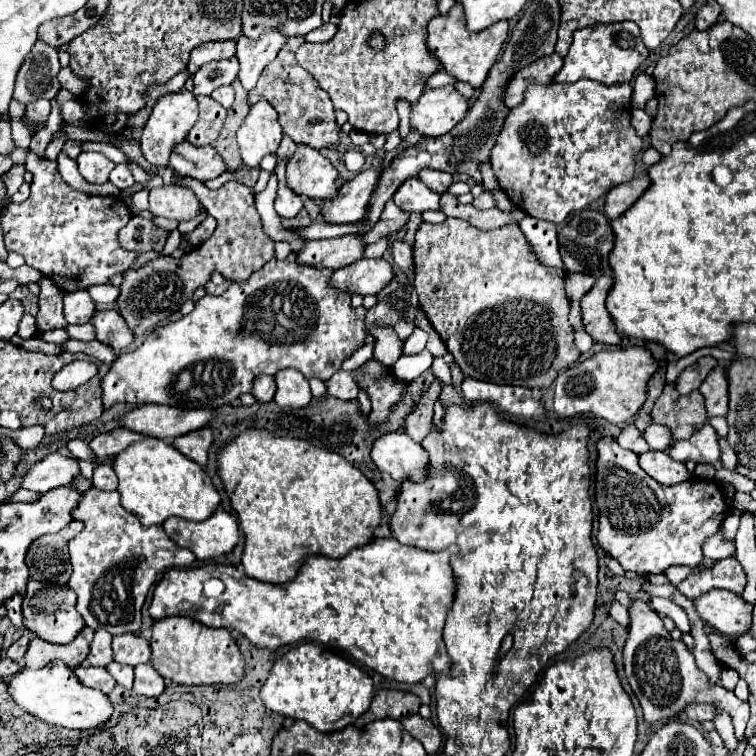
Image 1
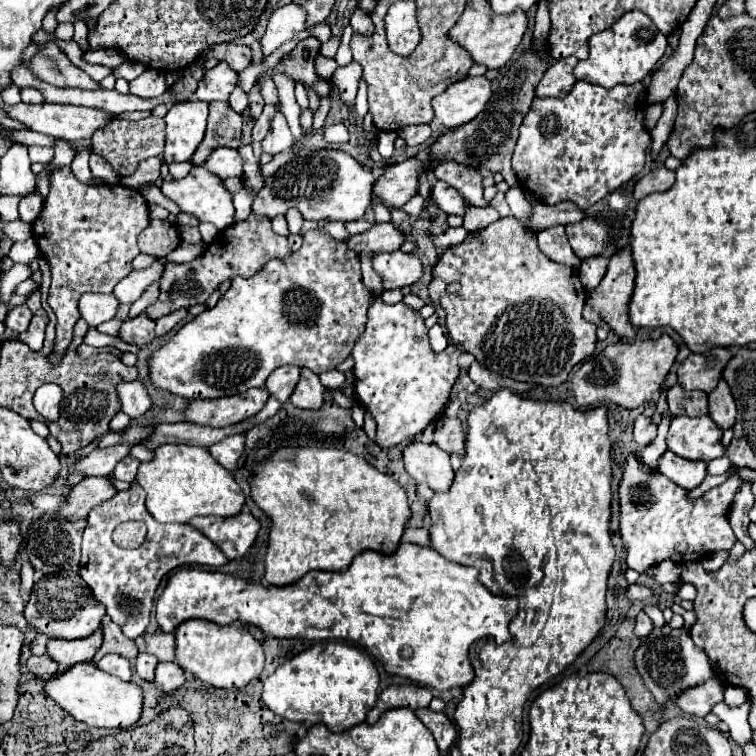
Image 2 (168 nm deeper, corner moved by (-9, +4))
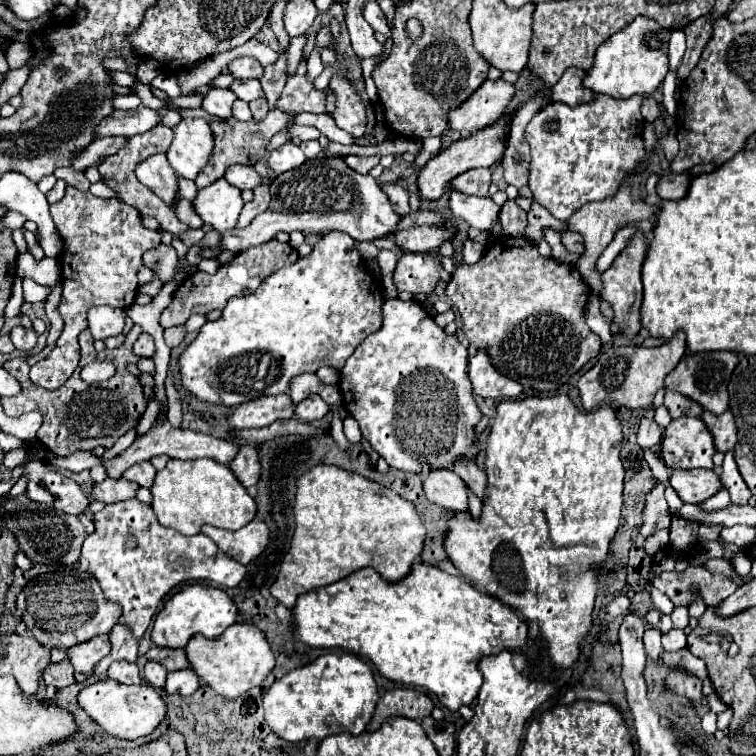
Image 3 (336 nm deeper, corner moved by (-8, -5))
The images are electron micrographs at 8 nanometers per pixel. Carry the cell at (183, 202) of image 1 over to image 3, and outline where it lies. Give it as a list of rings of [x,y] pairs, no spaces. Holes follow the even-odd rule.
[[[218,179],[216,183],[198,191],[194,201],[196,213],[204,223],[210,223],[216,231],[226,231],[236,227],[236,219],[244,207],[244,199],[238,187],[232,187],[226,179]]]

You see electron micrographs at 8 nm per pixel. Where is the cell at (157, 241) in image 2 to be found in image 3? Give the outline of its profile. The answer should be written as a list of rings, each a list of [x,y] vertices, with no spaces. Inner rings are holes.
[[[158,245],[150,251],[144,253],[144,265],[148,269],[152,269],[152,273],[162,281],[162,283],[168,283],[174,279],[176,275],[176,263],[178,263],[178,257],[176,257],[176,251],[174,247],[166,247],[166,245]]]

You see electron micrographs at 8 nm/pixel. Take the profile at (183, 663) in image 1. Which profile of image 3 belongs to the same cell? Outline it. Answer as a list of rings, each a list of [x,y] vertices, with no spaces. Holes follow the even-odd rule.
[[[234,623],[218,639],[194,635],[186,645],[186,655],[188,661],[192,663],[192,669],[198,673],[200,683],[212,687],[216,693],[228,699],[240,697],[248,689],[258,687],[268,677],[276,663],[276,657],[270,649],[264,631],[260,631],[252,623]]]

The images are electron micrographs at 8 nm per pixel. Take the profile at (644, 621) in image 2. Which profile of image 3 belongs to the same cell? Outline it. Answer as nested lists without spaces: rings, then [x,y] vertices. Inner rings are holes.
[[[646,629],[644,633],[644,647],[646,647],[646,655],[654,661],[660,661],[660,655],[664,653],[662,645],[660,645],[660,631],[658,629]]]

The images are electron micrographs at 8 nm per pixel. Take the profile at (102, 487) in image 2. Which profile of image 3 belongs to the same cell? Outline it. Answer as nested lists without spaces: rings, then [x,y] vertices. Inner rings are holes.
[[[120,477],[120,479],[106,479],[98,485],[94,485],[92,489],[92,497],[96,501],[102,501],[106,505],[110,503],[118,503],[118,501],[126,501],[126,499],[132,499],[136,497],[136,491],[140,489],[140,485]]]

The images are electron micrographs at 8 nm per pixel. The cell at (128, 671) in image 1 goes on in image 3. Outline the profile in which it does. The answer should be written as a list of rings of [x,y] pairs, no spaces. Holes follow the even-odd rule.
[[[148,661],[148,663],[144,665],[144,679],[146,679],[152,687],[162,689],[164,683],[166,683],[166,675],[168,675],[166,667],[160,665],[160,663],[156,663],[156,661]]]

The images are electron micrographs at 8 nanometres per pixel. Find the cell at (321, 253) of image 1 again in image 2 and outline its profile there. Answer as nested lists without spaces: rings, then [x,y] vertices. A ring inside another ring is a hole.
[[[383,222],[383,224],[373,224],[371,230],[367,230],[367,232],[345,238],[345,244],[355,254],[361,254],[361,252],[377,254],[377,252],[397,250],[403,244],[403,240],[405,240],[405,236],[401,234],[401,230],[397,230],[391,222]]]

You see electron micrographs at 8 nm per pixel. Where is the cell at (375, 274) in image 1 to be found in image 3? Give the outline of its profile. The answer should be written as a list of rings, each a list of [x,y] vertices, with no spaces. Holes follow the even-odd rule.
[[[404,253],[394,271],[398,291],[430,295],[440,281],[442,263],[430,253]]]

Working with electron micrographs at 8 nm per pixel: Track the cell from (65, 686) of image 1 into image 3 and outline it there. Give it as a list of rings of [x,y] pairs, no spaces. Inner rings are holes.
[[[102,679],[80,691],[78,703],[82,709],[112,737],[138,739],[150,735],[166,719],[166,701],[152,685],[124,685],[112,679]]]

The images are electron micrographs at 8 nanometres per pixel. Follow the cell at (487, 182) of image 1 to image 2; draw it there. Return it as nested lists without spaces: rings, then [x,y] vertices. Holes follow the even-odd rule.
[[[511,186],[511,188],[507,190],[505,198],[507,198],[507,204],[509,204],[509,208],[511,208],[511,214],[517,216],[517,220],[519,220],[521,224],[525,224],[529,212],[531,212],[531,206],[529,206],[529,202],[527,202],[523,190],[521,190],[519,186]]]

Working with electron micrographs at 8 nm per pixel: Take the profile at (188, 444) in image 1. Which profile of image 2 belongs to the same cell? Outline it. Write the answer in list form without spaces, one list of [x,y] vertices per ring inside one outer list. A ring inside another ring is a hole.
[[[233,434],[233,436],[229,436],[229,438],[225,438],[225,440],[221,440],[221,442],[213,444],[213,446],[209,446],[209,454],[211,454],[225,470],[233,472],[233,470],[237,468],[237,460],[239,460],[243,448],[245,448],[245,438],[243,438],[243,434],[237,434],[237,436]]]

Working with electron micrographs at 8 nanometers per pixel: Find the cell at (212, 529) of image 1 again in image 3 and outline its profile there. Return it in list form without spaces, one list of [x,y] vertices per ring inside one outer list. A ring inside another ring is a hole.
[[[250,521],[238,531],[228,529],[216,529],[206,525],[204,535],[208,535],[228,557],[238,559],[240,563],[248,565],[252,559],[256,559],[270,541],[270,529],[264,521]]]

